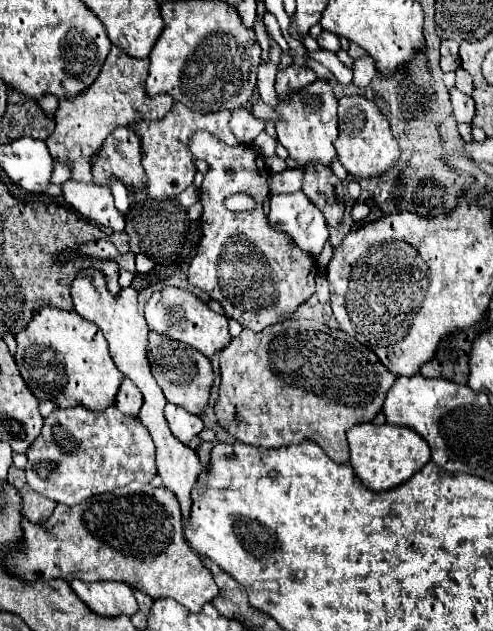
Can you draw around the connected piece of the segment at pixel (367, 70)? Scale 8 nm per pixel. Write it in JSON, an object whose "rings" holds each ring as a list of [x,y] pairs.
{"rings":[[[365,56],[365,58],[359,58],[359,60],[365,60],[363,66],[357,68],[357,74],[355,74],[355,68],[353,68],[353,84],[359,86],[359,88],[365,88],[371,78],[375,76],[375,62],[371,56]]]}

